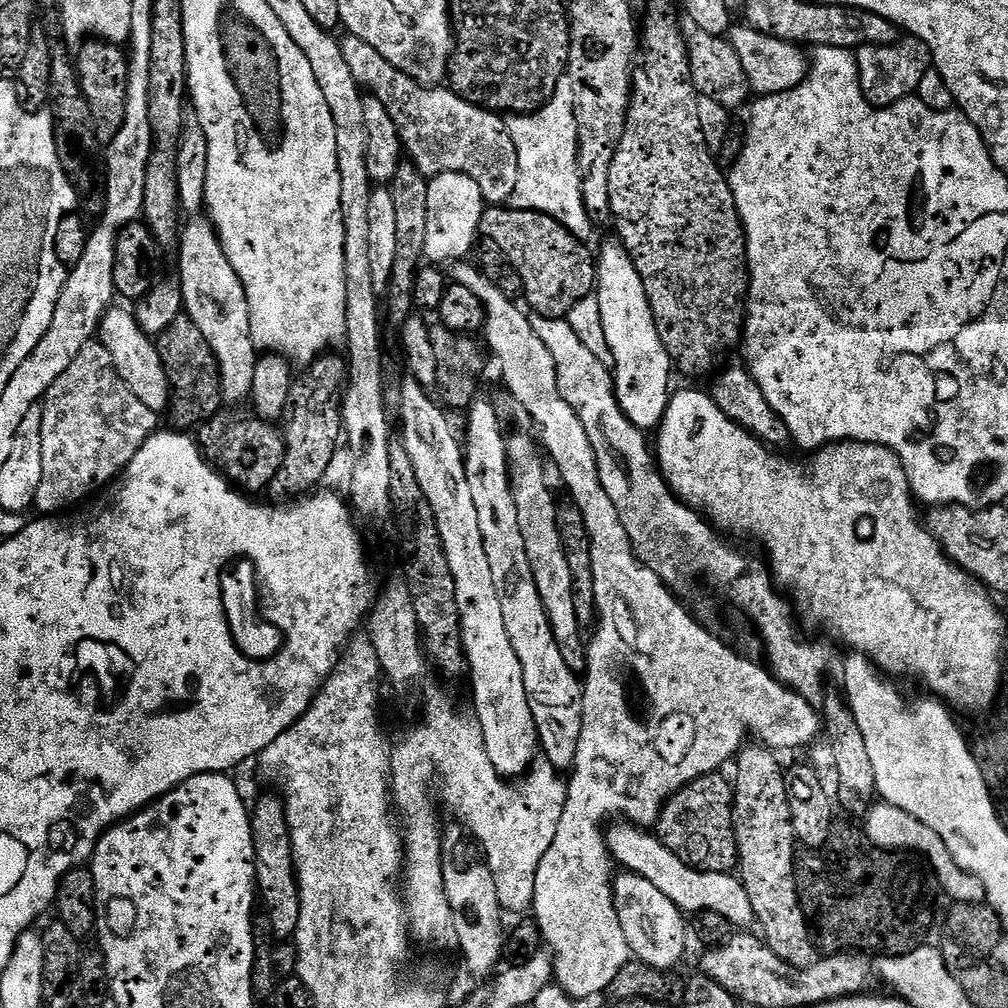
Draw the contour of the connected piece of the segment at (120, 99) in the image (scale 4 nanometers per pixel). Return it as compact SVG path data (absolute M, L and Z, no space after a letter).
M99 38L89 39L87 42L84 42L84 45L80 48L80 53L76 52L74 56L74 67L76 70L76 76L80 80L80 89L82 94L86 98L86 102L90 106L90 114L92 115L92 122L94 125L94 136L97 141L101 140L101 145L106 146L110 143L111 140L116 136L116 131L120 129L120 123L124 121L124 103L126 102L126 90L128 89L128 58L125 52L125 49L122 47L119 48L119 43L109 42L107 40L101 40Z

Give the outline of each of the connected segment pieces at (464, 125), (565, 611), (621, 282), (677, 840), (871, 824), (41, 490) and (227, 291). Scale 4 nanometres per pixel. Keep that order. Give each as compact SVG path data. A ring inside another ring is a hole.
M344 34L338 41L342 58L346 58L346 66L350 66L350 74L361 89L382 102L386 114L394 120L407 159L425 178L443 172L461 172L478 182L478 190L482 190L489 205L504 206L511 201L518 180L518 154L497 113L466 102L447 86L418 83L390 66L374 46L362 42L357 36Z
M516 436L506 444L514 510L518 514L518 530L522 532L526 558L534 574L534 586L538 586L538 594L542 598L542 606L548 615L556 644L562 650L562 658L568 668L580 670L586 664L586 648L582 640L580 644L582 625L574 610L568 550L562 535L562 524L556 521L556 504L552 501L552 492L544 481L545 461L542 459L541 449L529 440L524 436Z
M613 242L601 250L600 256L598 252L594 295L600 304L602 328L613 355L611 367L620 411L635 428L655 429L670 399L668 375L673 375L674 365L662 346L662 338L658 338L646 290L623 244Z
M723 775L703 776L679 788L669 800L664 801L660 818L654 825L655 835L666 850L674 853L700 872L719 872L737 867L736 831L732 828L733 785L723 780Z
M883 802L874 804L867 809L868 817L865 818L864 824L862 823L862 831L871 844L879 848L903 850L905 853L923 858L935 883L936 880L940 883L940 888L949 896L947 898L949 901L957 904L962 902L978 904L984 900L982 882L966 870L962 870L962 866L958 866L958 862L954 862L954 858L950 858L950 850L946 850L946 844L942 842L942 838L938 838L938 834L934 834L934 830L930 830L930 826L918 822L918 818L906 814L904 810L898 810L898 806L890 806Z
M99 342L88 344L82 350L82 354L78 354L78 358L74 358L74 362L70 362L70 366L66 370L66 374L62 374L62 378L58 378L58 382L54 382L54 386L50 386L50 390L44 395L42 401L42 411L40 412L40 421L44 424L44 430L47 435L42 442L42 482L38 482L38 490L36 491L37 509L41 508L41 513L56 514L59 508L68 508L71 504L76 504L79 500L84 500L91 494L95 488L100 488L103 484L108 484L117 479L128 467L128 463L134 458L134 454L138 454L138 450L142 445L153 436L157 431L158 425L157 413L150 410L150 406L142 406L142 402L138 402L138 398L134 398L134 394L126 386L126 382L122 382L122 378L117 374L114 362L110 358L110 350L106 350L104 345Z
M192 218L188 225L183 225L182 231L178 236L178 249L180 248L180 273L178 279L180 281L180 289L184 295L184 312L194 322L194 326L198 326L198 330L202 330L202 338L206 338L206 342L210 342L210 350L214 350L214 358L220 367L220 385L222 386L222 394L225 401L229 405L236 406L239 400L247 401L252 395L252 382L254 380L254 366L258 359L258 349L252 340L250 334L250 316L248 314L248 299L246 298L246 290L242 286L242 282L238 278L238 274L234 270L234 266L230 266L230 262L226 258L224 248L220 245L220 237L217 236L215 228L212 227L211 219L203 218L204 220L196 220L200 218Z

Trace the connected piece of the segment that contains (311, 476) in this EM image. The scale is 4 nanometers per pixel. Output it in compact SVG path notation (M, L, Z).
M321 354L293 379L286 415L282 420L284 457L282 466L267 486L267 495L298 498L317 487L336 456L336 443L342 440L340 403L346 364L336 354Z

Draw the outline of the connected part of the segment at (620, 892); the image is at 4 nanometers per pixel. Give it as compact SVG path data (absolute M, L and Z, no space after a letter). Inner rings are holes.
M627 870L619 874L621 876L615 877L612 886L612 905L616 909L616 918L628 943L629 953L639 963L669 970L684 956L685 917L674 906L674 902L670 902L670 898L666 898L666 894L658 890L658 886L646 882L646 878L635 876Z

